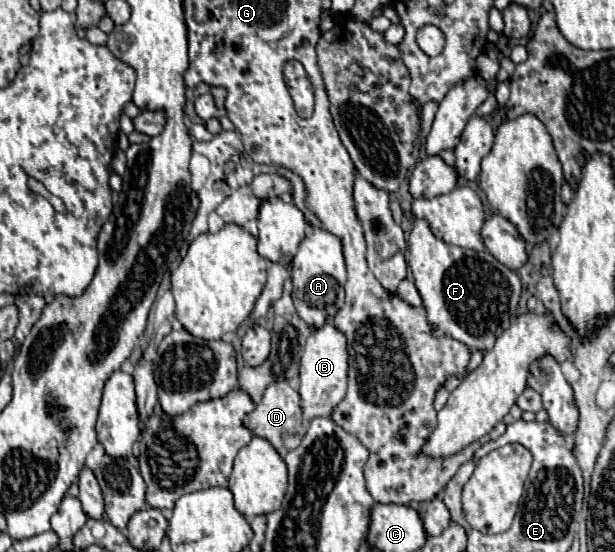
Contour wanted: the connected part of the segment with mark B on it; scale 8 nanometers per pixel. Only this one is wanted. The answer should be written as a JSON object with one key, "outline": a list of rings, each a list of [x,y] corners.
{"outline":[[[322,325],[316,329],[304,347],[300,357],[300,407],[302,421],[308,425],[314,417],[330,417],[334,407],[344,399],[348,383],[348,351],[346,337],[332,325]]]}

